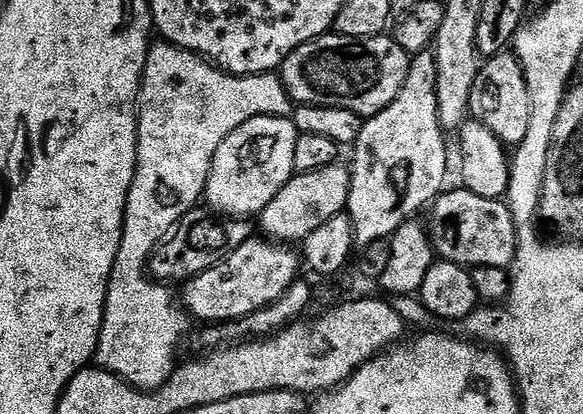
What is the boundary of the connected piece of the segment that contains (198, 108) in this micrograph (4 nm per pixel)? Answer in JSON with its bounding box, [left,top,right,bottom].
[93,40,292,390]

